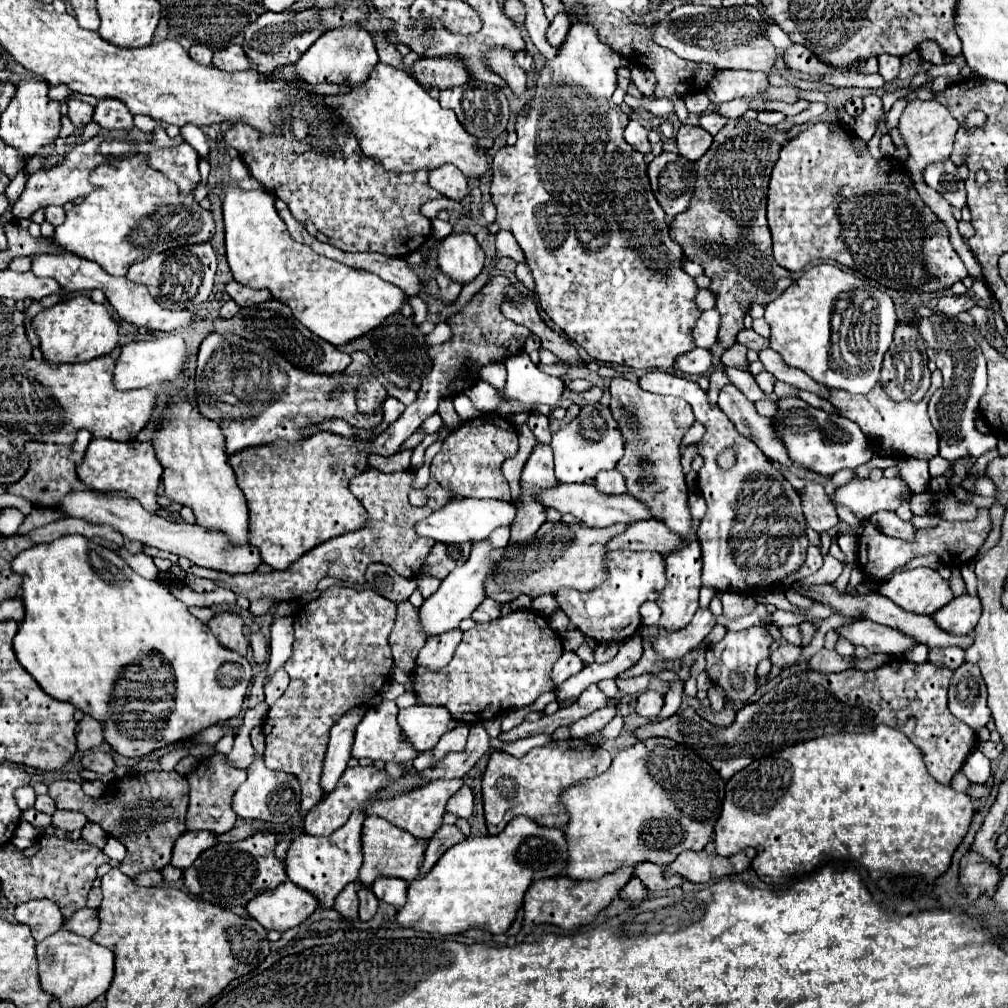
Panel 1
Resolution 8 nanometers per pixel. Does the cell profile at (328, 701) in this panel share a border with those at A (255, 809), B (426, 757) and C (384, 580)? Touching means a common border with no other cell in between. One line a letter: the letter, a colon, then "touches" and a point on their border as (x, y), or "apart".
A: touches (282, 771)
B: apart
C: touches (381, 595)

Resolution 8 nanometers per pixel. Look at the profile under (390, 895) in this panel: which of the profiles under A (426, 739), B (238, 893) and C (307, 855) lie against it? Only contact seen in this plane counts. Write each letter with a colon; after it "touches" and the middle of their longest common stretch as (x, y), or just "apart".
A: apart
B: apart
C: apart

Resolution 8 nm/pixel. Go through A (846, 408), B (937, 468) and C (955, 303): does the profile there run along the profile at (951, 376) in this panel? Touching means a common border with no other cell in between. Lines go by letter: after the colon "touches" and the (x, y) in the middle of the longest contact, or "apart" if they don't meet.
A: touches (932, 424)
B: touches (945, 458)
C: touches (945, 314)

